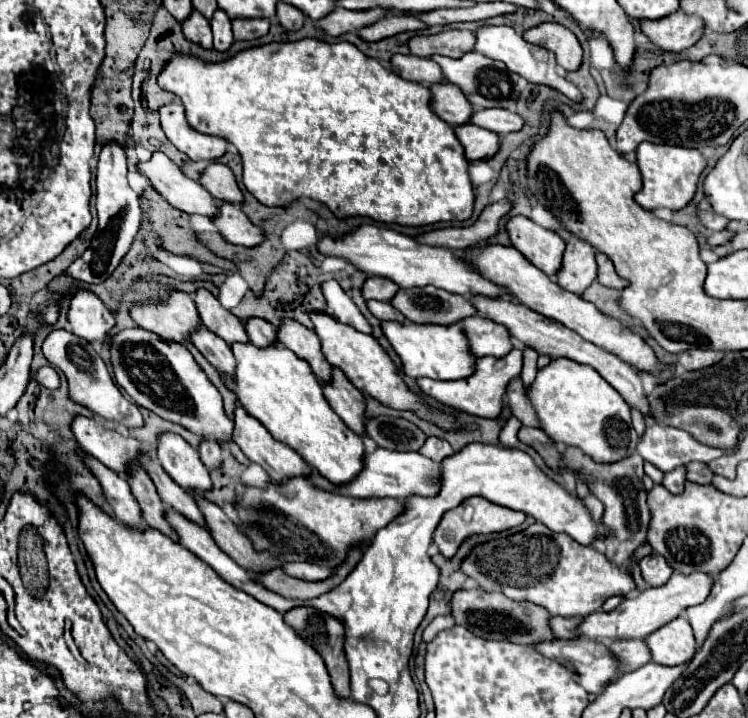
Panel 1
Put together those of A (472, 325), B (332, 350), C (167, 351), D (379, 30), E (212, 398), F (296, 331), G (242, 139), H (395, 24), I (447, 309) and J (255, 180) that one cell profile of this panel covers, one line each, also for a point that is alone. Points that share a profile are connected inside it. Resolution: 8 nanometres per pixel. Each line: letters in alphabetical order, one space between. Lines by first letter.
A
B
C E
D H
F
G J
I

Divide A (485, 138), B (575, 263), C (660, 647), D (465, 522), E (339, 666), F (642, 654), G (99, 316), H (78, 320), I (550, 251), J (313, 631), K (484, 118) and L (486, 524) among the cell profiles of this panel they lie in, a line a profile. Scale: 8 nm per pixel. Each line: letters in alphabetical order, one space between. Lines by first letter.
A
B
C
D L
E J
F
G H
I
K

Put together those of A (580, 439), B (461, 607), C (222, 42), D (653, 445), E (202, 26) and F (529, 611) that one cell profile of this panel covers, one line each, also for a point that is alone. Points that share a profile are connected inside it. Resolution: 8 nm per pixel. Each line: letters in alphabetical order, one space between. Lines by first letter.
A
B F
C
D
E

